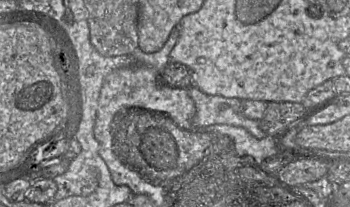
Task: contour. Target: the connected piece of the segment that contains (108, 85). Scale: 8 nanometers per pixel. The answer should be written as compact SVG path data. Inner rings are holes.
M179 23L172 29L163 47L155 53L144 53L139 47L135 48L131 56L136 66L118 68L110 72L103 81L96 111L94 137L98 143L110 140L110 122L114 113L123 105L135 105L147 110L160 112L168 116L179 128L194 131L192 118L195 105L185 88L172 88L160 83L160 73L168 63L169 54L175 46L179 36Z

